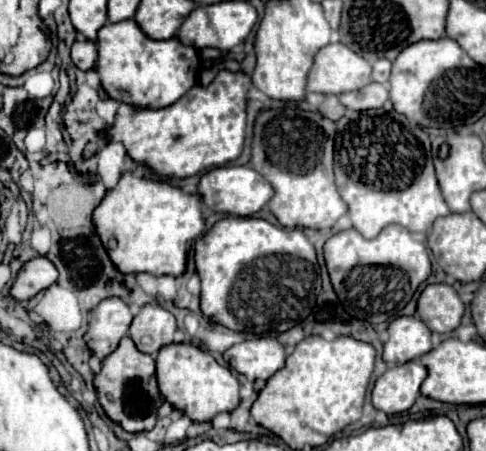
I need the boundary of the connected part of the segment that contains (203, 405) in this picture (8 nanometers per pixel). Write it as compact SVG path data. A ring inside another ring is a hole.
M170 343L162 347L156 357L156 375L164 399L194 421L212 421L214 415L234 411L240 405L240 381L194 343Z

